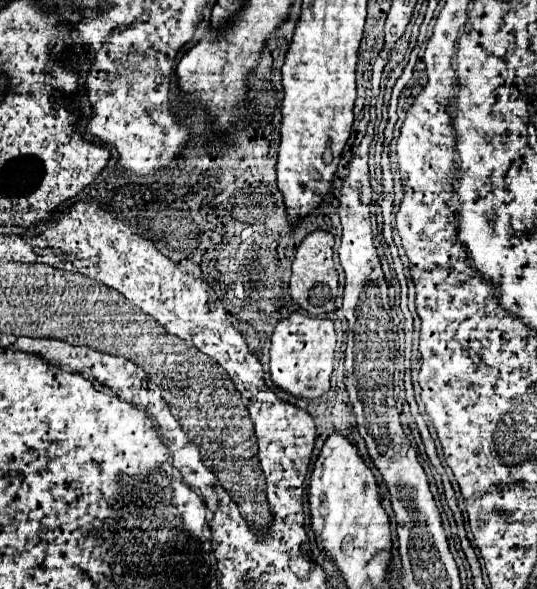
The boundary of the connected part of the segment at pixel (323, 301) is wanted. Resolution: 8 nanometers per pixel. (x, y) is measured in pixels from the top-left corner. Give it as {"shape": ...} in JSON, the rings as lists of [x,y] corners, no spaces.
{"shape":[[[316,230],[304,238],[300,244],[294,264],[292,264],[292,280],[290,280],[290,294],[294,302],[310,312],[312,316],[328,314],[334,312],[334,300],[338,292],[338,274],[334,270],[334,260],[332,260],[332,246],[334,246],[334,236],[324,230]]]}

